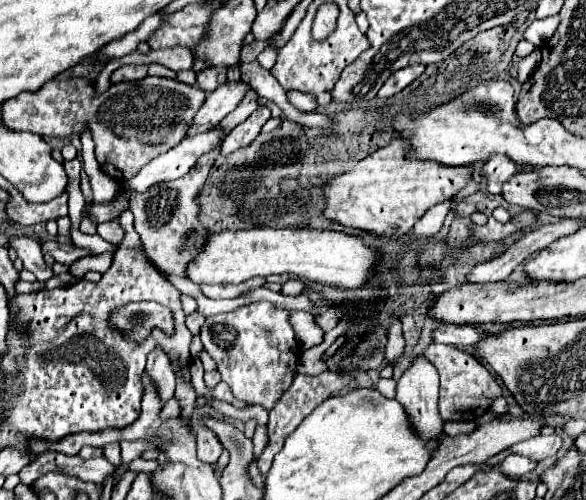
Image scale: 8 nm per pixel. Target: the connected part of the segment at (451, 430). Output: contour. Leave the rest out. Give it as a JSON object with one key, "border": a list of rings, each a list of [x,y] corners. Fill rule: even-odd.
{"border":[[[445,422],[445,432],[449,436],[457,436],[457,434],[469,433],[475,429],[475,422]]]}

